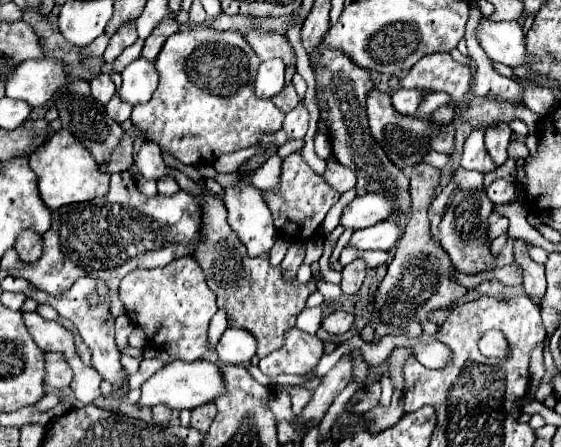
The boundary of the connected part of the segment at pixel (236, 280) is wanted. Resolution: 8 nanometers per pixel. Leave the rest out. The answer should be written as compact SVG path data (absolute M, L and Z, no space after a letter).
M203 177L199 185L203 187L201 195L197 195L201 205L201 239L193 257L205 271L207 285L217 295L217 305L227 311L229 325L249 331L257 339L257 355L265 357L283 345L283 335L295 327L295 319L305 309L307 297L317 289L317 281L311 279L303 285L297 279L283 279L281 267L269 263L269 253L249 257L245 245L239 243L239 237L227 223L223 199L205 189Z

